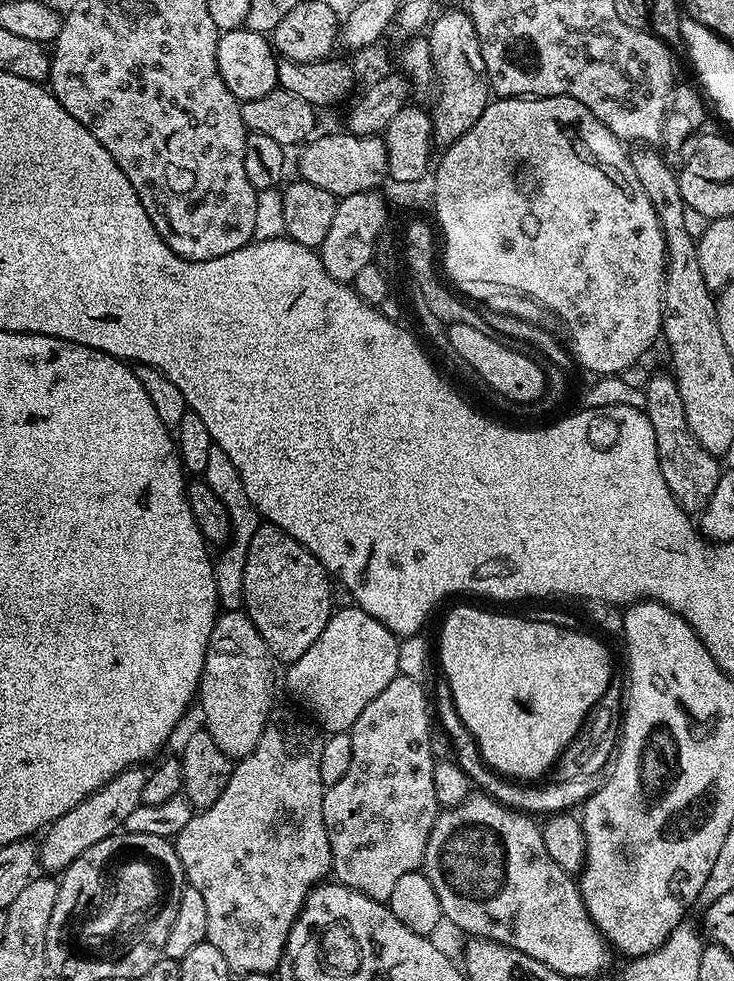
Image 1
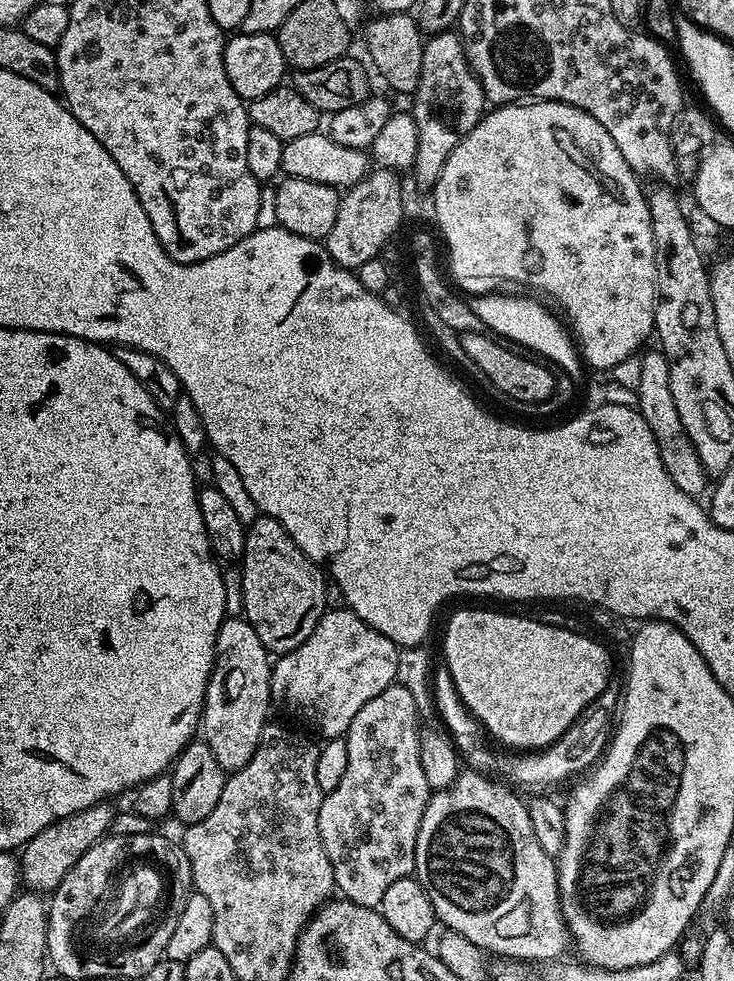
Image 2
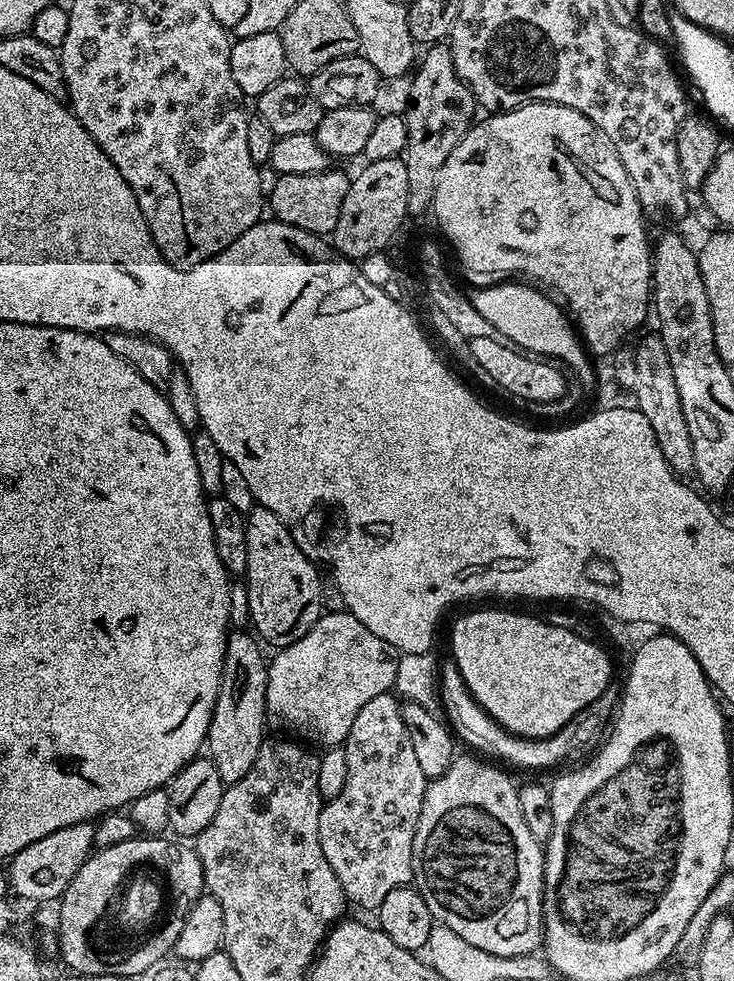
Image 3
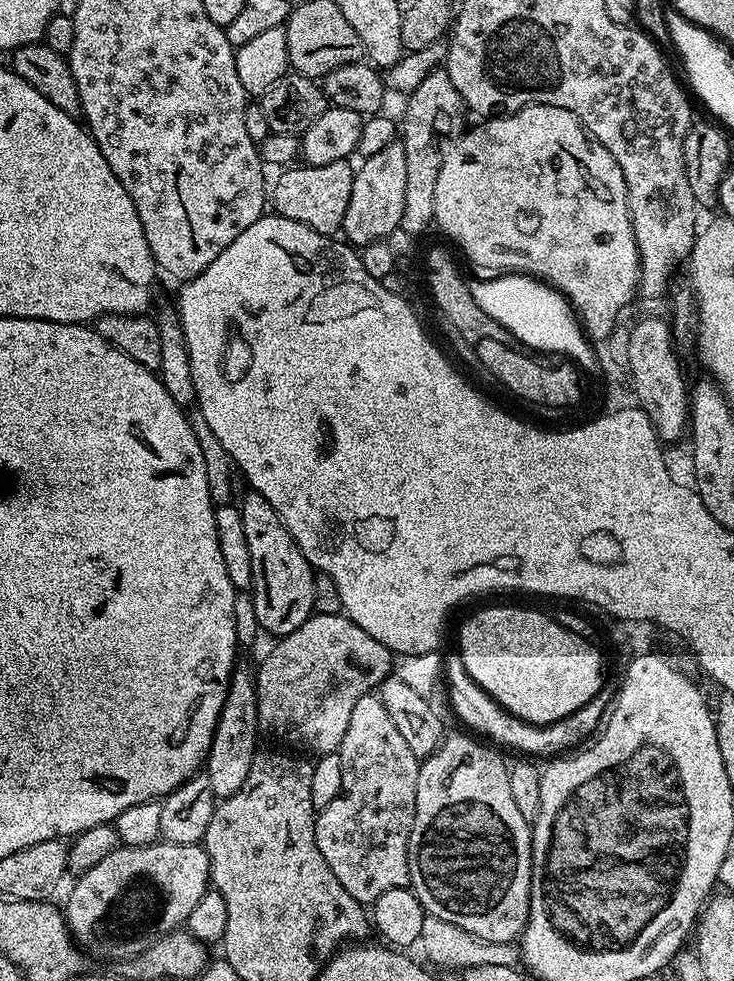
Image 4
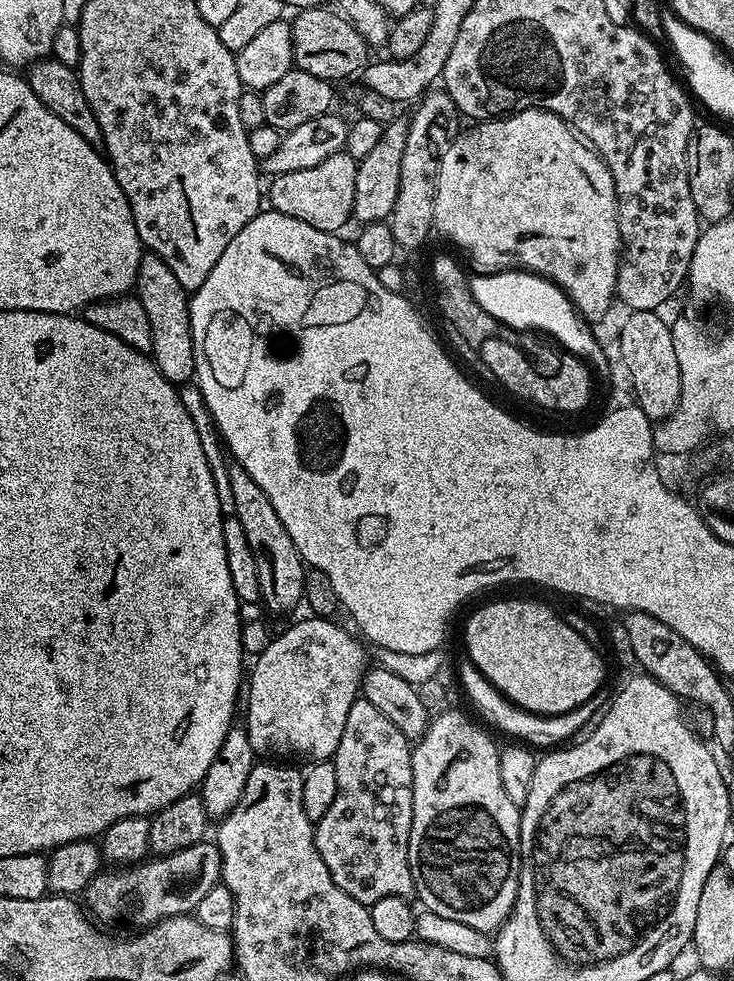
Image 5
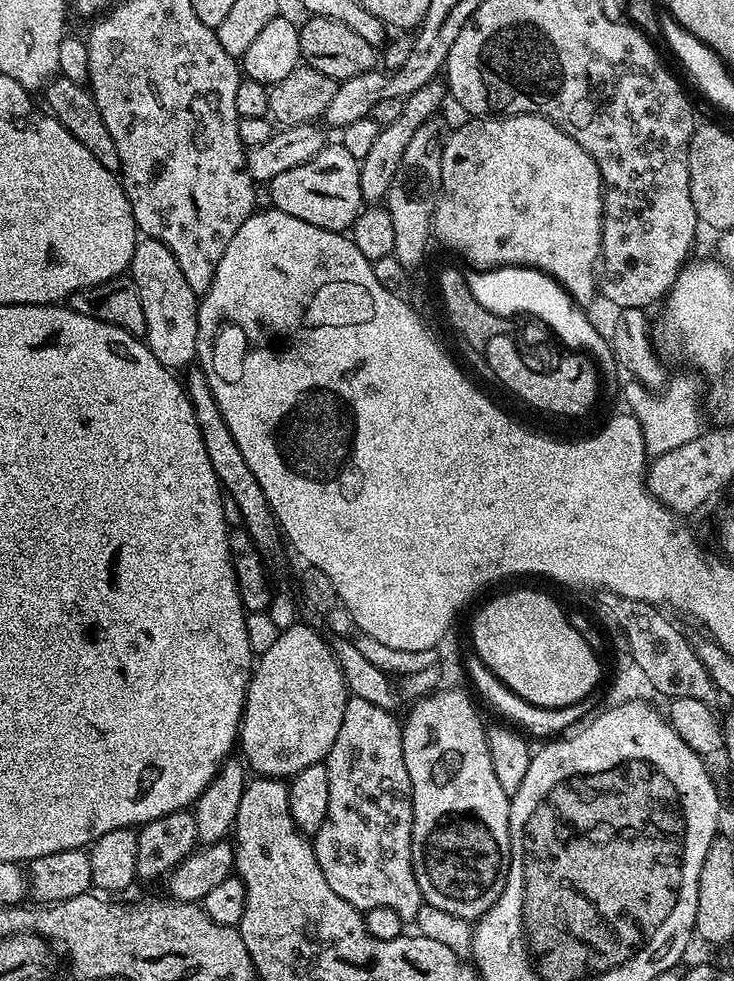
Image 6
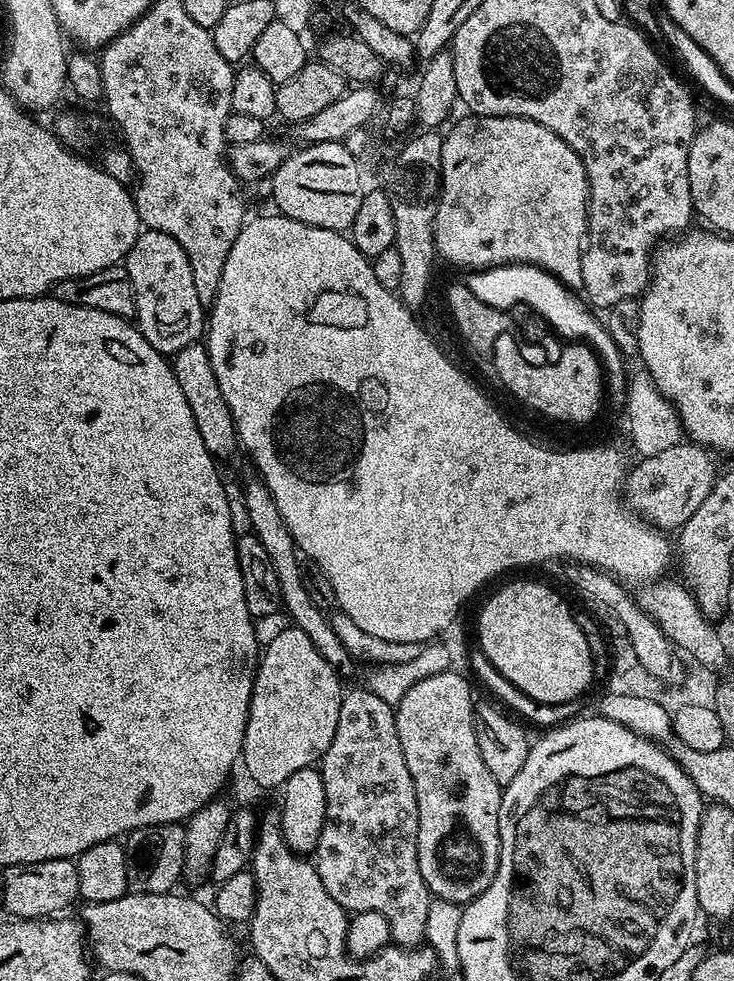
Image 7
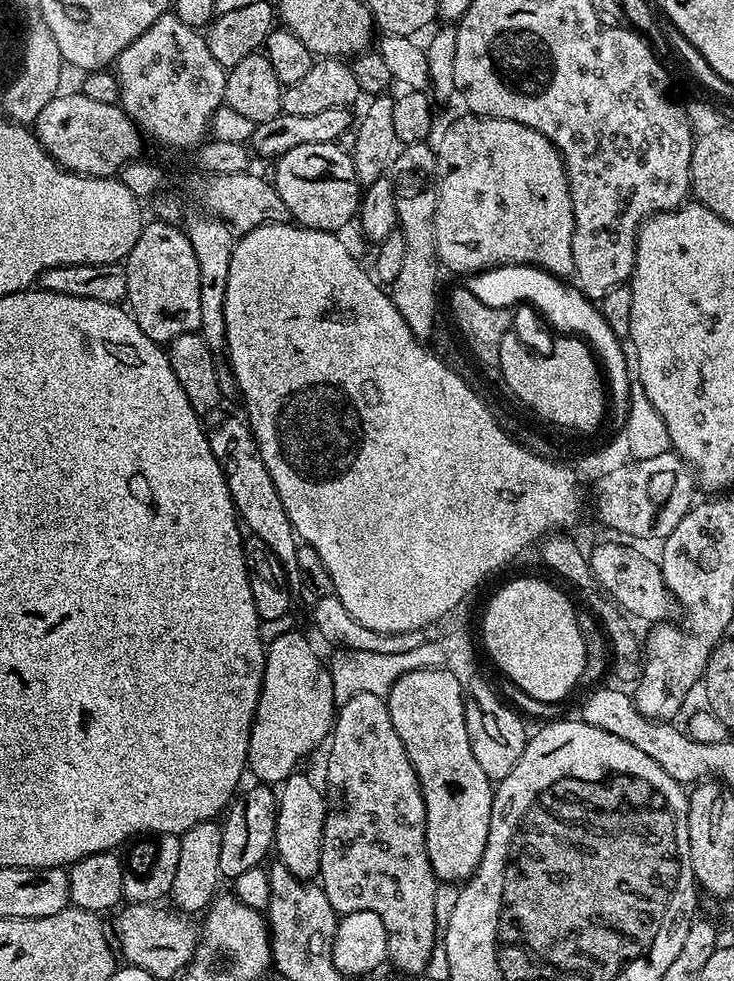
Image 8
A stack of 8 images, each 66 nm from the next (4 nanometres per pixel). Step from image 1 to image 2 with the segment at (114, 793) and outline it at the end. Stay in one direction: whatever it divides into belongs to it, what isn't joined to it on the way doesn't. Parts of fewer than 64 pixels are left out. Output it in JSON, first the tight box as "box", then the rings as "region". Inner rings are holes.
{"box":[19,802,114,894],"region":[[[108,802],[95,804],[78,814],[70,814],[70,818],[62,818],[46,826],[46,830],[34,834],[34,838],[30,838],[30,842],[24,845],[22,855],[19,857],[23,887],[37,894],[55,892],[62,878],[66,878],[66,874],[74,870],[74,862],[78,862],[78,858],[82,858],[82,854],[86,854],[90,846],[94,846],[102,837],[109,835],[114,815],[112,806]]]}

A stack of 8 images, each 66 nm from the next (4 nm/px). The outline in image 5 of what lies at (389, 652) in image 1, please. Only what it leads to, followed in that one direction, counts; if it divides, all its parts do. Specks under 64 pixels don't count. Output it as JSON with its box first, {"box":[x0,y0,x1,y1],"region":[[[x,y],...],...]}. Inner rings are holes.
{"box":[246,614,370,762],"region":[[[313,614],[309,615],[308,618],[309,620],[300,620],[297,624],[290,625],[281,636],[273,635],[265,649],[255,657],[256,665],[253,668],[251,665],[250,676],[252,672],[252,681],[249,684],[247,681],[246,684],[246,696],[248,692],[248,721],[246,721],[246,727],[250,738],[250,746],[256,751],[257,757],[292,758],[288,756],[301,756],[304,762],[331,760],[338,750],[338,742],[342,742],[342,730],[346,730],[346,718],[350,714],[350,706],[354,706],[354,702],[361,695],[364,674],[370,664],[367,654],[364,653],[365,645],[355,635],[352,637],[342,625],[335,624],[335,619]]]}

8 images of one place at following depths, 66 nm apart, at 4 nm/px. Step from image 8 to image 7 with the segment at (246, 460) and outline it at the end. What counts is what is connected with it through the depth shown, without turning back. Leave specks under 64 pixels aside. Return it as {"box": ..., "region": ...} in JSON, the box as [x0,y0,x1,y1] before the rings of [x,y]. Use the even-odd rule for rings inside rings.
{"box":[244,478,354,674],"region":[[[253,478],[245,486],[244,512],[248,515],[249,526],[252,527],[249,528],[251,535],[256,536],[258,542],[262,542],[266,554],[270,554],[270,562],[274,562],[274,574],[278,574],[283,611],[288,614],[291,623],[300,628],[302,634],[306,634],[306,638],[310,638],[310,642],[314,642],[318,654],[322,654],[322,658],[326,658],[326,662],[330,662],[332,668],[341,674],[347,673],[347,668],[353,667],[354,664],[352,656],[346,650],[346,646],[342,646],[338,636],[334,634],[325,609],[316,606],[310,600],[309,594],[306,594],[306,587],[303,586],[306,576],[305,573],[300,573],[301,557],[298,555],[296,543],[286,522],[282,522],[282,510],[278,510],[278,502],[274,502],[274,498],[263,480]]]}

